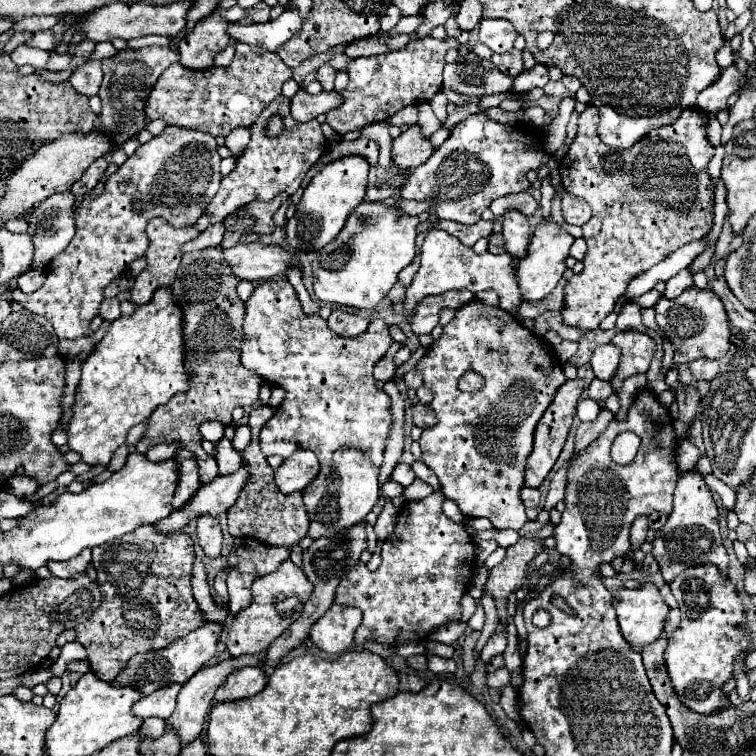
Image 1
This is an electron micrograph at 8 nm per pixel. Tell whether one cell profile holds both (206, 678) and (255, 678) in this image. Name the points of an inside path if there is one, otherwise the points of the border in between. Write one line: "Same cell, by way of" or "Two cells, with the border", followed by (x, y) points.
Two cells, with the border (214, 702), (217, 689), (222, 682), (225, 682), (229, 673), (241, 667), (258, 666)

